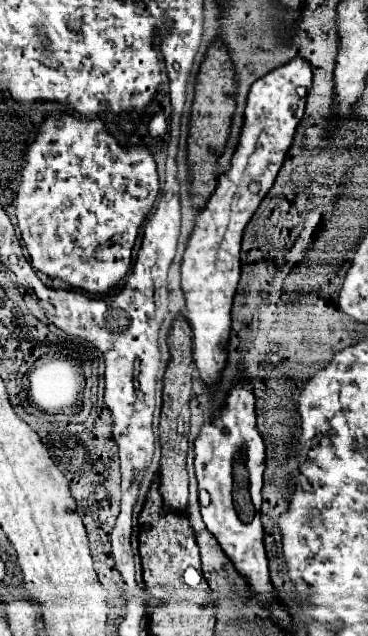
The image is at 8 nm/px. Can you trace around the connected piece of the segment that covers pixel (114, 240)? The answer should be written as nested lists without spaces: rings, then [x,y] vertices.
[[[63,113],[63,115],[51,115],[37,139],[31,143],[29,151],[27,151],[27,165],[25,165],[25,171],[23,171],[23,177],[21,177],[21,185],[19,185],[19,193],[17,193],[17,221],[19,221],[19,231],[21,231],[21,237],[25,241],[25,247],[31,255],[31,263],[37,271],[53,277],[53,279],[61,279],[65,283],[69,283],[71,287],[75,289],[83,289],[91,295],[111,295],[117,285],[123,281],[123,277],[127,275],[127,271],[131,269],[131,251],[133,251],[133,245],[135,245],[135,239],[137,239],[137,233],[139,233],[139,227],[141,223],[145,221],[147,213],[151,211],[155,199],[159,193],[159,177],[157,173],[157,167],[155,167],[155,161],[153,161],[153,155],[147,147],[121,147],[107,131],[105,131],[105,125],[101,119],[75,119],[71,117],[69,113]]]

